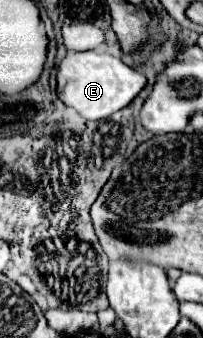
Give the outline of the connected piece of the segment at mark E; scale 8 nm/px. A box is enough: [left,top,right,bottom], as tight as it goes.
[58,51,146,121]

